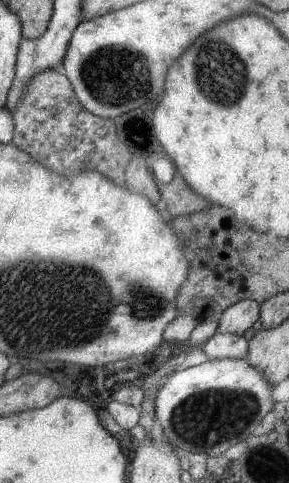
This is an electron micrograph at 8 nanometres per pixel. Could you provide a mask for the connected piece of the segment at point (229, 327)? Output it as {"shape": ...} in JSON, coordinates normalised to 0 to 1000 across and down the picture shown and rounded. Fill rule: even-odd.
{"shape":[[[837,619],[779,638],[751,658],[744,687],[837,694],[896,658],[896,629]]]}

